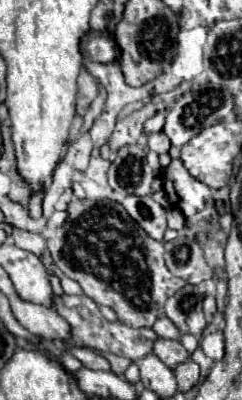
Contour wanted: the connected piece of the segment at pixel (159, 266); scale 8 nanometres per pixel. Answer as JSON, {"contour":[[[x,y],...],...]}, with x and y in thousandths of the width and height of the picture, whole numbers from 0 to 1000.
{"contour":[[[298,498],[273,528],[281,548],[190,603],[215,653],[339,718],[347,738],[471,773],[488,803],[537,818],[628,818],[686,748],[769,713],[678,663],[669,603],[628,603],[521,523],[455,498]]]}

